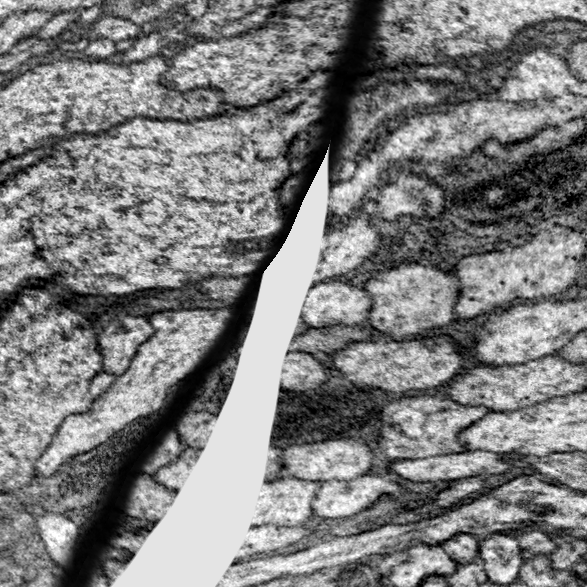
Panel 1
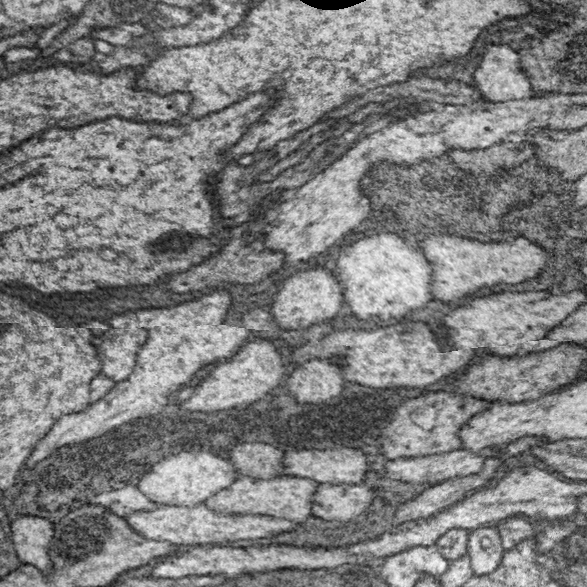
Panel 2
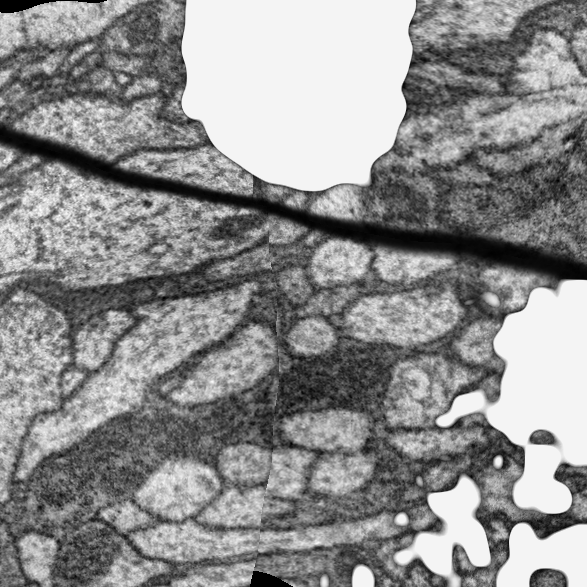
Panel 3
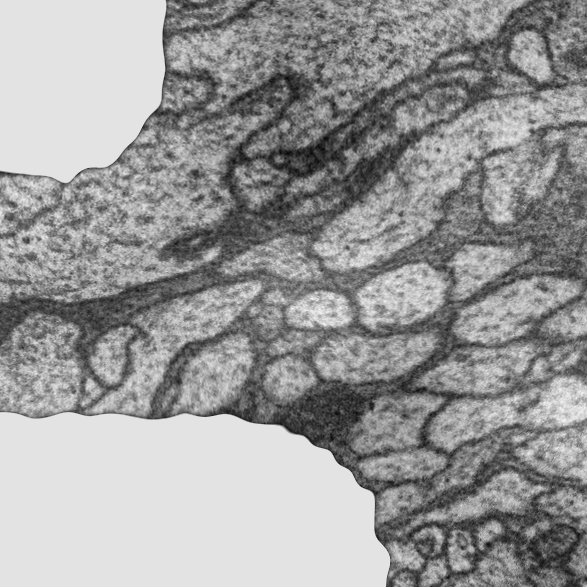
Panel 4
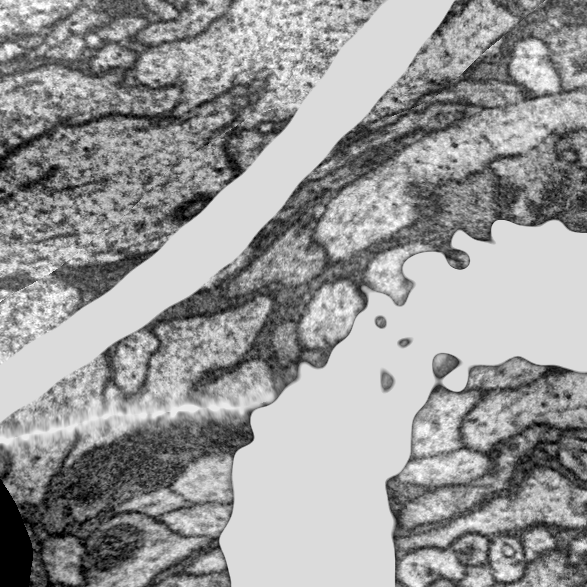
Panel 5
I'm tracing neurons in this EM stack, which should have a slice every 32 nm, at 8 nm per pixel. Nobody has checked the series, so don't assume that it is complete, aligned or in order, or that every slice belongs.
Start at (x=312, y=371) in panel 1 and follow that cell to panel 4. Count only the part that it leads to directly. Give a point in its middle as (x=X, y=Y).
(x=283, y=380)

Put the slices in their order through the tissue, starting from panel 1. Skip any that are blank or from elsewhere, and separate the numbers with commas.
1, 3, 2, 5, 4

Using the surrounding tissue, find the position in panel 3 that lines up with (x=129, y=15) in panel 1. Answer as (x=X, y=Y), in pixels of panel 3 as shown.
(x=131, y=49)

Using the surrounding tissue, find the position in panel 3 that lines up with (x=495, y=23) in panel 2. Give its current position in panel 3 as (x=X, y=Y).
(x=541, y=3)

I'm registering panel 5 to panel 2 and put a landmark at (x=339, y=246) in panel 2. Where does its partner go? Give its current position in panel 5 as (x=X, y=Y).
(x=373, y=253)

